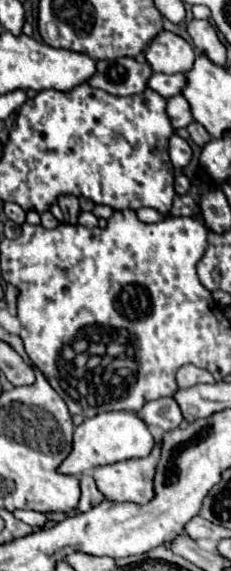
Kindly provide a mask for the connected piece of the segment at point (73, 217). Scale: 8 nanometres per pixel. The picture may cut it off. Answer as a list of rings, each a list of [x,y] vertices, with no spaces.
[[[59,195],[57,197],[57,205],[63,209],[65,213],[65,221],[75,225],[77,223],[77,215],[79,215],[79,201],[75,195]]]

